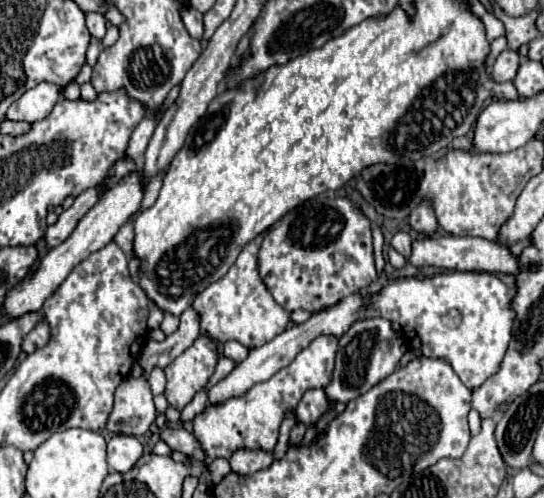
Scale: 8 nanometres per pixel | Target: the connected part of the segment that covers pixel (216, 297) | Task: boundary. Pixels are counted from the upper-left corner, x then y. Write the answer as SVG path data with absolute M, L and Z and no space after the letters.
M258 235L252 239L242 253L238 255L236 263L230 267L230 271L208 285L202 293L196 295L192 307L200 313L200 325L202 329L216 341L226 343L226 341L238 341L244 347L258 347L264 345L266 341L274 339L278 333L282 333L290 321L290 313L284 311L268 293L264 287L260 275L258 275L258 263L256 263L256 253L260 249L264 235Z

